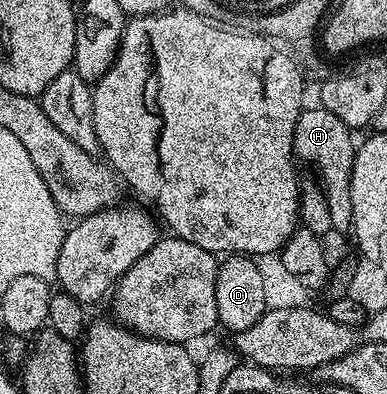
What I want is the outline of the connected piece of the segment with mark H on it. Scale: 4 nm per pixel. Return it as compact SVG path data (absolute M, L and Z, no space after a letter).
M321 107L303 108L302 114L296 119L294 128L294 155L299 162L307 161L318 168L317 180L320 182L328 211L332 215L332 223L337 232L349 234L353 223L352 187L350 186L350 172L353 170L353 161L356 150L355 134L332 115L332 111Z

